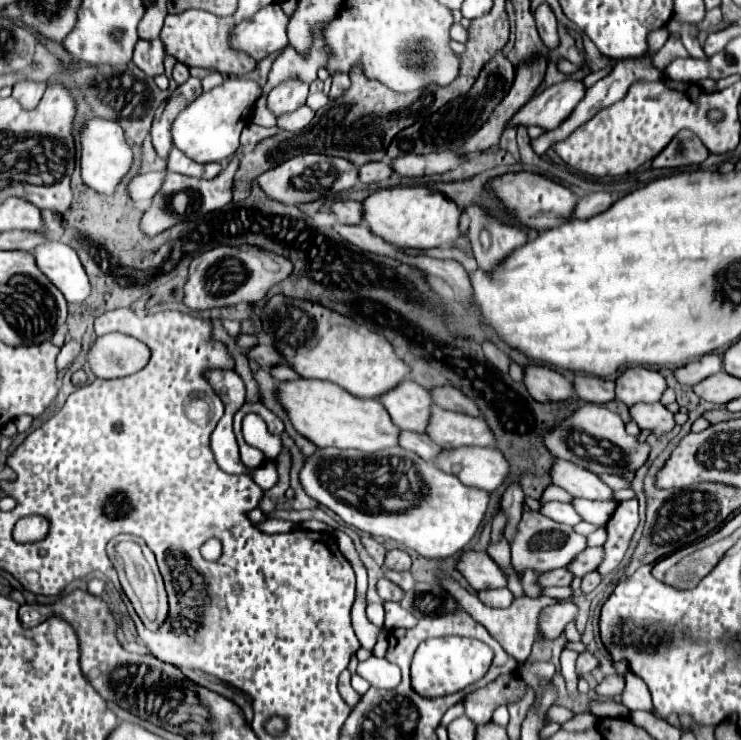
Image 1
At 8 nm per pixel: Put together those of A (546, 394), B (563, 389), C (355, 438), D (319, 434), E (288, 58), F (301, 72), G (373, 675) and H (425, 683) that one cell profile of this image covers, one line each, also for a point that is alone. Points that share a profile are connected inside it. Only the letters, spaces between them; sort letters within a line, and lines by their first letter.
A B
C D
E F
G
H

